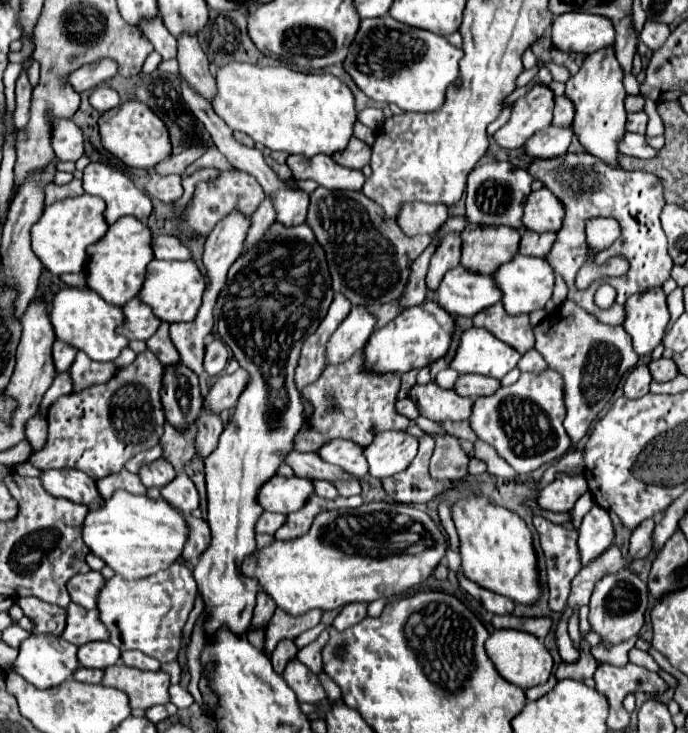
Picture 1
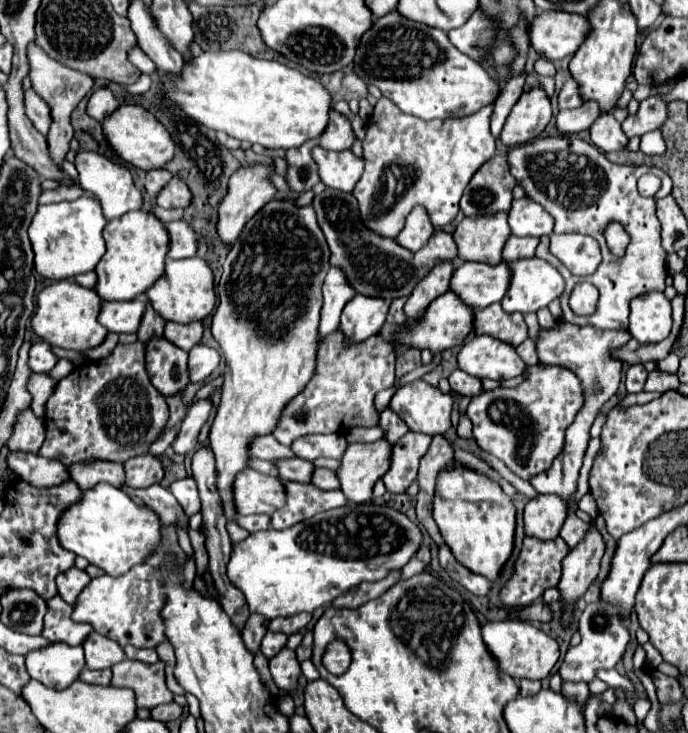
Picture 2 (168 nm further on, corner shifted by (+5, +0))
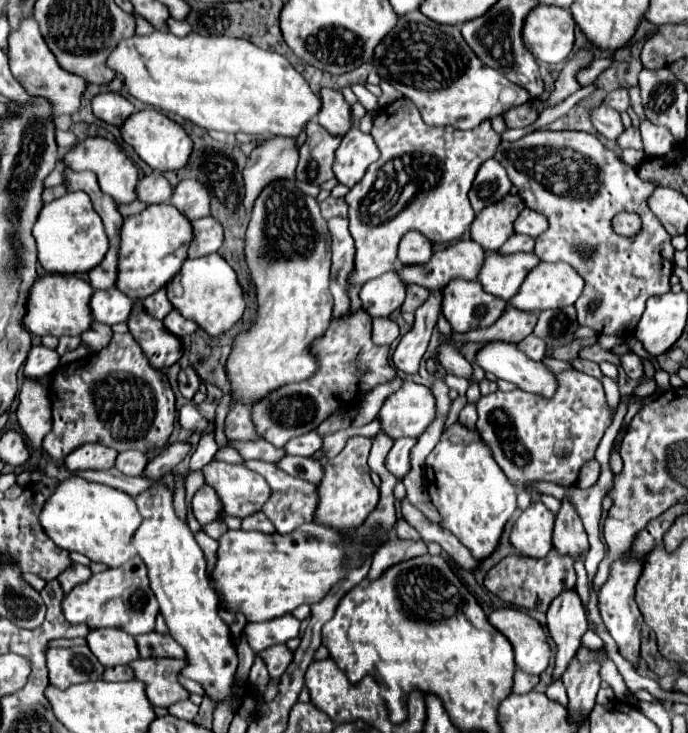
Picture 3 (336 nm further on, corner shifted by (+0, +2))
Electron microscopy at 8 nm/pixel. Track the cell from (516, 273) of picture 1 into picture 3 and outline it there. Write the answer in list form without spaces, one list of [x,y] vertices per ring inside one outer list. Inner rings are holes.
[[[538,263],[524,279],[520,291],[508,301],[520,311],[540,313],[574,305],[584,287],[582,277],[568,263]]]

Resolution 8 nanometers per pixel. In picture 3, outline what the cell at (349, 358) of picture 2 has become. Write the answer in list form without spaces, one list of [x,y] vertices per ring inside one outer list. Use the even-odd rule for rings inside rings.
[[[366,311],[348,315],[348,319],[332,321],[326,335],[318,339],[320,371],[302,383],[284,385],[252,407],[252,421],[258,435],[276,447],[284,447],[290,439],[314,431],[326,417],[338,409],[354,409],[376,385],[394,381],[396,367],[390,361],[390,347],[378,347],[370,339],[372,319]]]

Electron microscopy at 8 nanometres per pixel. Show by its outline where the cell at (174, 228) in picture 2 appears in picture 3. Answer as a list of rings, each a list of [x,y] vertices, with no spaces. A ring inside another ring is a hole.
[[[212,217],[192,221],[192,233],[194,233],[194,237],[192,237],[192,243],[188,249],[190,259],[210,255],[210,253],[218,251],[222,245],[222,227]]]

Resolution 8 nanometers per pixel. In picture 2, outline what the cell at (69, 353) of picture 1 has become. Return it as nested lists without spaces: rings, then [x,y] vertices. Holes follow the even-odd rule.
[[[37,341],[29,349],[29,367],[33,373],[49,373],[55,367],[57,357],[51,353],[47,341]]]

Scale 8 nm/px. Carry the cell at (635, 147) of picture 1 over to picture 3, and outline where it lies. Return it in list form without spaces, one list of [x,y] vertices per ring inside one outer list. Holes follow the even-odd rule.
[[[600,105],[598,109],[594,109],[590,119],[592,119],[596,131],[600,135],[604,135],[606,139],[610,139],[610,141],[616,141],[624,131],[624,125],[620,121],[620,113],[606,107],[606,105]]]

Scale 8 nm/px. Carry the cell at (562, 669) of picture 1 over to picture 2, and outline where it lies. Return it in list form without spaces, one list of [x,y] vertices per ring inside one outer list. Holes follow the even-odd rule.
[[[575,683],[575,685],[563,685],[561,689],[563,697],[567,699],[575,699],[575,703],[585,703],[589,699],[589,687],[583,683]]]

